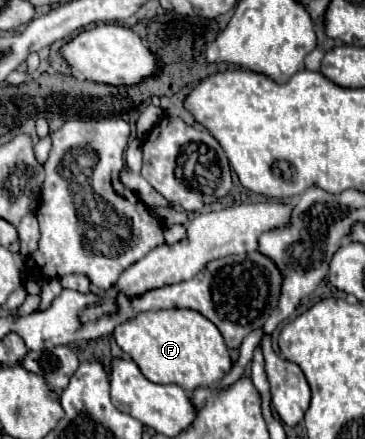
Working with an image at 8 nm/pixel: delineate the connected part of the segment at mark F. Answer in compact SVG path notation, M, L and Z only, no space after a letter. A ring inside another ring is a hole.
M169 308L169 310L157 310L157 312L141 312L133 320L119 324L113 332L115 342L119 348L139 366L143 376L155 384L179 384L187 392L193 392L197 388L209 388L215 386L223 374L231 368L231 354L229 348L217 330L217 326L207 320L203 314L189 310L189 308Z

